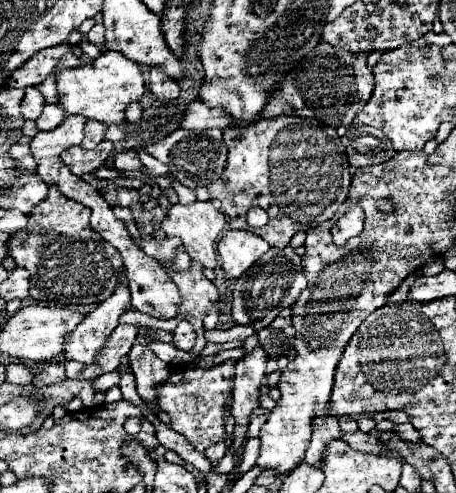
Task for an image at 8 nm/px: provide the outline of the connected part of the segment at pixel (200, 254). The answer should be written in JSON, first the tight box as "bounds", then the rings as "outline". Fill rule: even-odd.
{"bounds":[162,202,226,268],"outline":[[[192,202],[192,204],[174,204],[170,206],[168,214],[162,220],[162,230],[166,232],[166,236],[176,236],[182,240],[182,244],[186,246],[186,252],[190,254],[192,260],[200,262],[206,268],[216,268],[216,238],[222,232],[226,224],[226,216],[222,212],[218,212],[212,202]]]}

